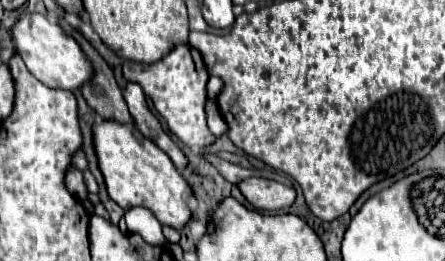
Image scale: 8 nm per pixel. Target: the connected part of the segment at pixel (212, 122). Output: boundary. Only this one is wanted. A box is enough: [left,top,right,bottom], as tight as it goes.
[206,101,226,137]

